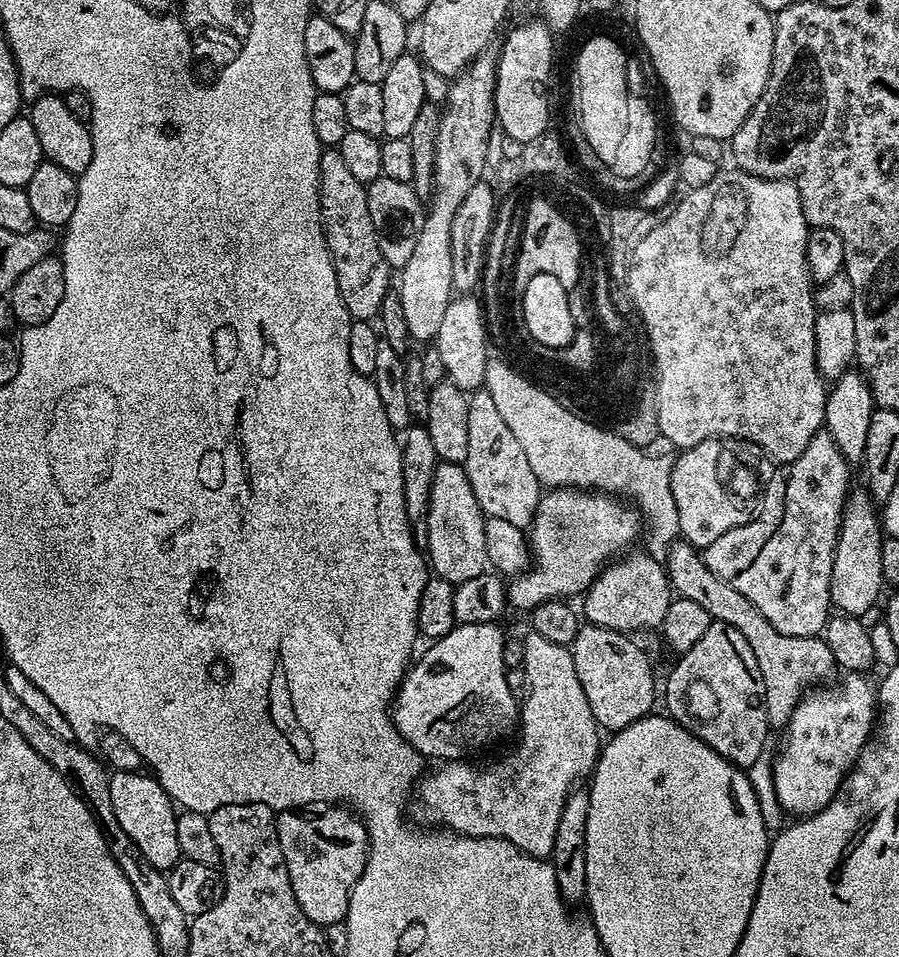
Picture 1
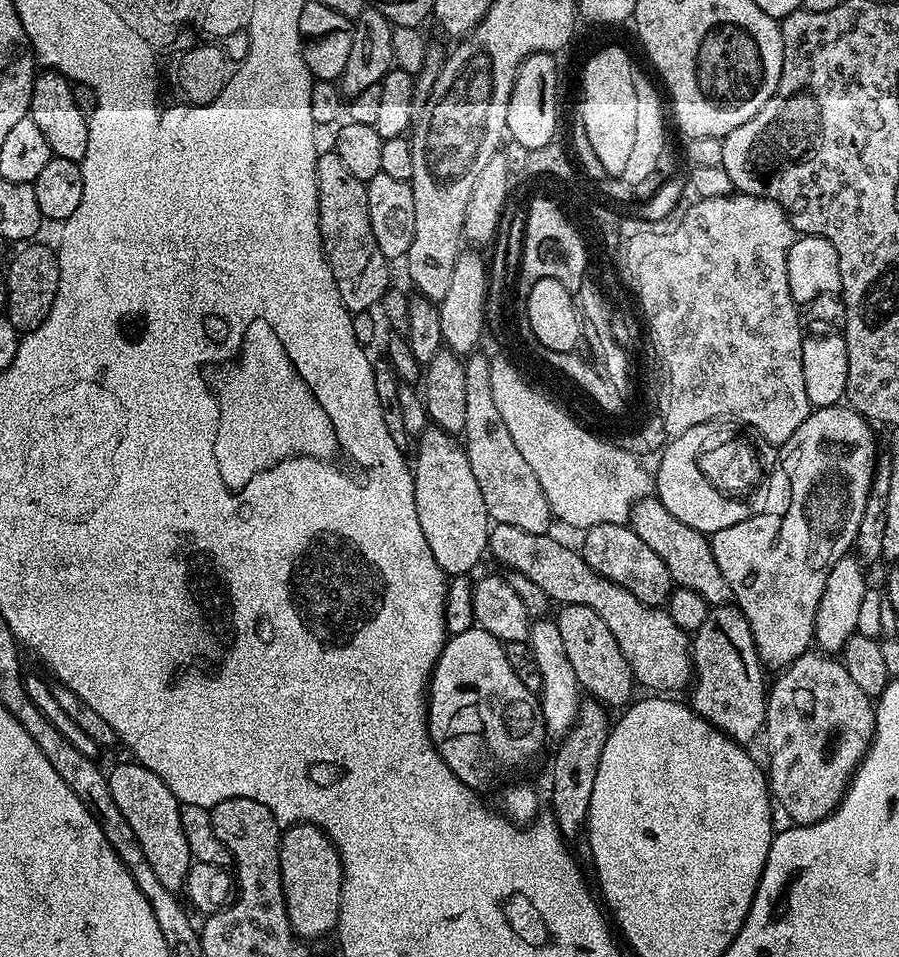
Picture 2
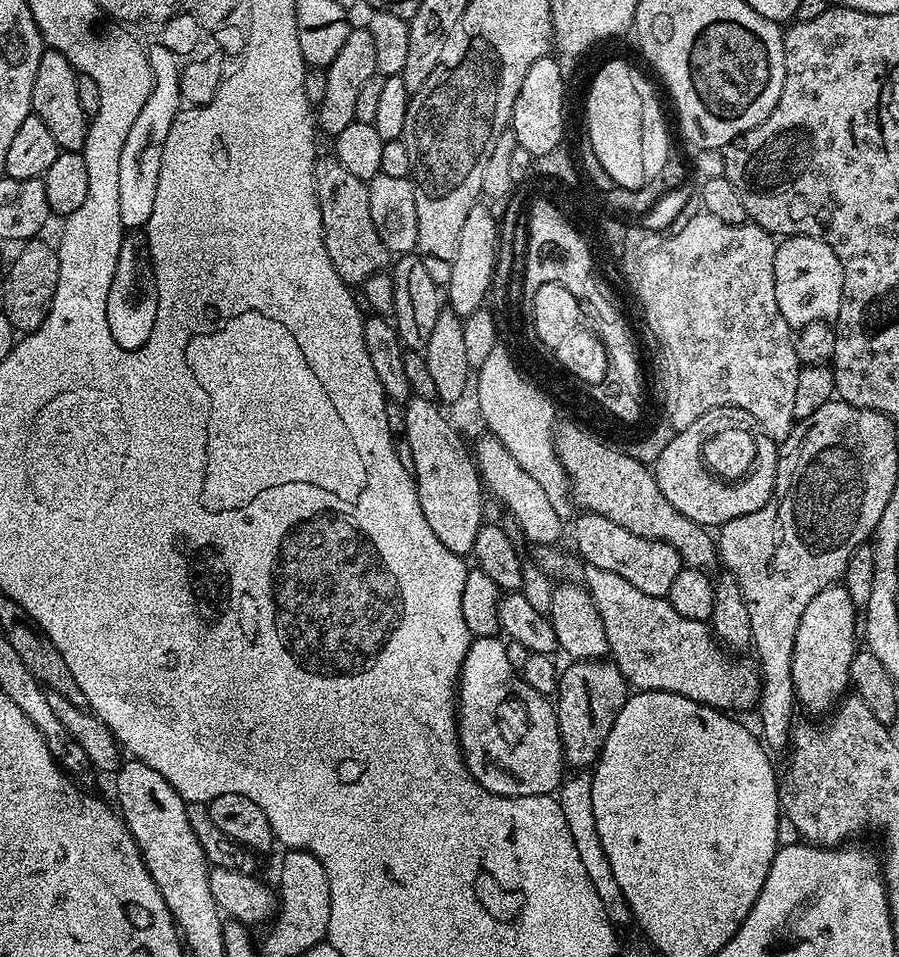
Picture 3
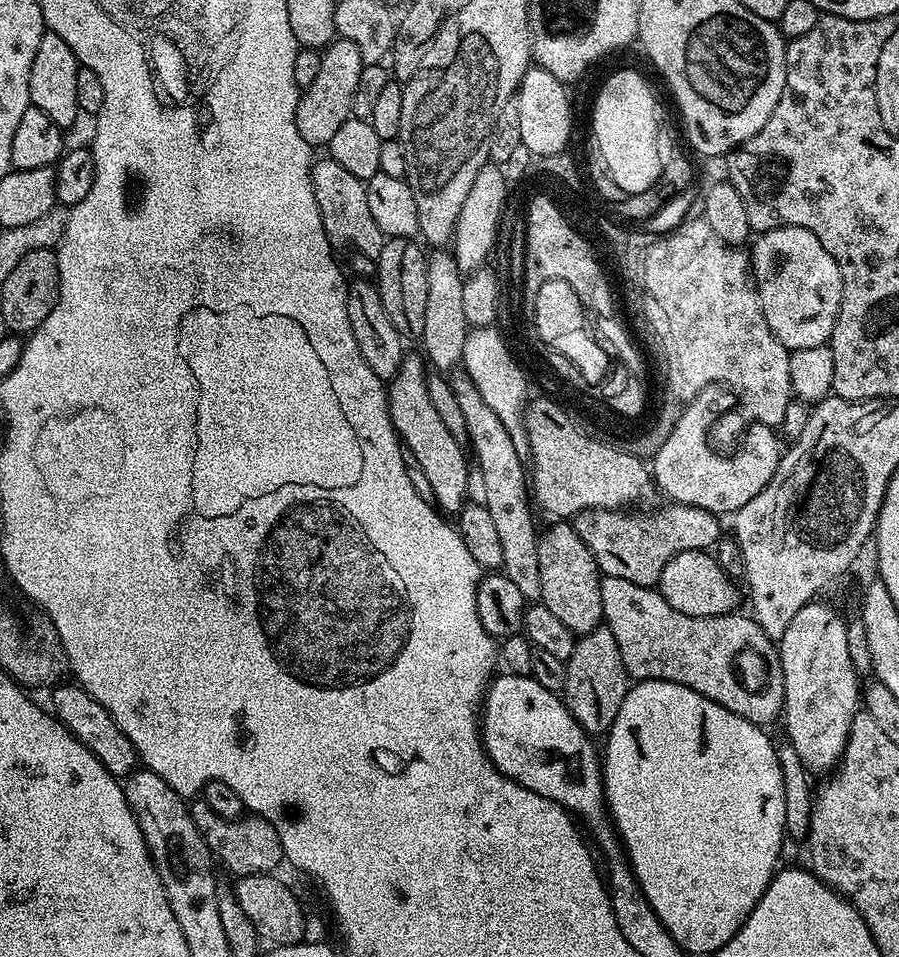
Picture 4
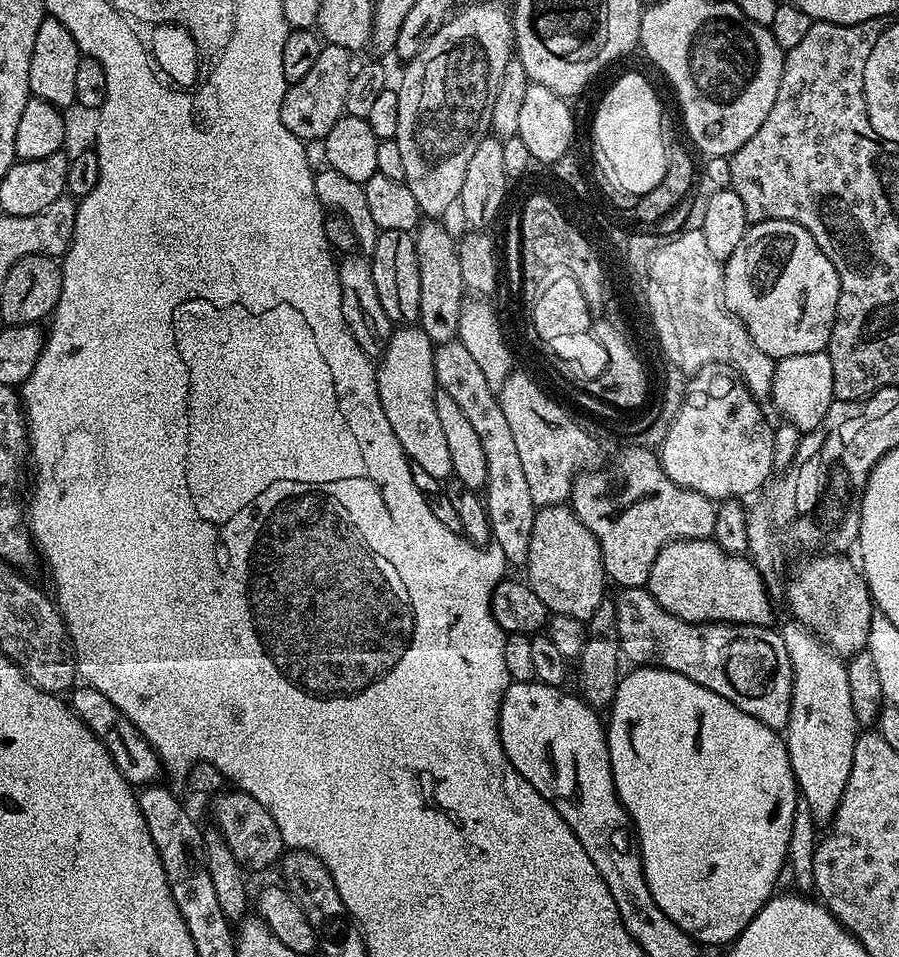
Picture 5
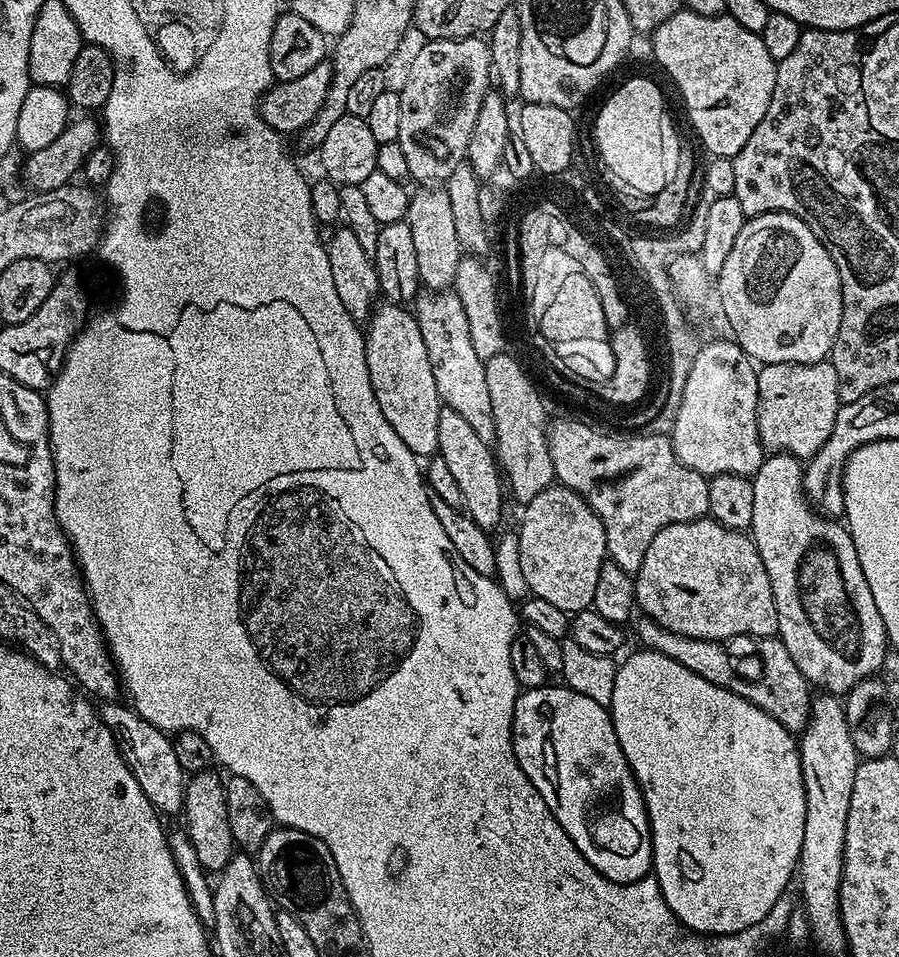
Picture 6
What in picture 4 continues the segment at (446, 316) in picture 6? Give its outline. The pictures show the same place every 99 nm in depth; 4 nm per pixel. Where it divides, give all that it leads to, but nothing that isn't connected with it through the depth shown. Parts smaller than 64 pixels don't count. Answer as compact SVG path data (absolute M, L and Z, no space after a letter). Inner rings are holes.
M453 371L450 383L466 420L466 438L472 442L472 452L476 455L475 467L476 464L480 467L482 503L487 506L501 540L503 575L510 578L510 582L518 587L527 601L537 601L541 594L537 554L539 533L530 508L530 476L526 471L525 457L514 450L514 438L510 438L510 430L506 430L506 426L502 426L502 418L498 418L498 414L486 406L482 394L478 394L478 386L474 386L466 371Z

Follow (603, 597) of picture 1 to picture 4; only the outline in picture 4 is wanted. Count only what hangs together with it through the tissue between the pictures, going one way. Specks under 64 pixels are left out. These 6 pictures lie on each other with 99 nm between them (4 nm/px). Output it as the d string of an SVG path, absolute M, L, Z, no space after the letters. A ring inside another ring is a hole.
M675 502L667 506L669 508L649 516L627 516L629 513L624 510L587 508L574 517L574 527L578 538L582 538L590 554L594 554L604 576L626 578L626 582L634 582L634 586L656 588L670 558L683 552L711 549L722 536L717 513Z

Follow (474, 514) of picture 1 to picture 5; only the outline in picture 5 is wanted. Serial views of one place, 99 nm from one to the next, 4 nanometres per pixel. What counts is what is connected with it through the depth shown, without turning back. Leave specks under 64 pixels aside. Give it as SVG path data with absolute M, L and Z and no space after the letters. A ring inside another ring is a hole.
M400 326L395 329L386 346L384 355L376 364L378 398L394 438L402 442L402 450L412 464L422 466L431 477L440 482L453 475L449 447L446 446L445 431L438 422L435 409L435 394L438 389L434 354L436 349L431 338L418 326Z

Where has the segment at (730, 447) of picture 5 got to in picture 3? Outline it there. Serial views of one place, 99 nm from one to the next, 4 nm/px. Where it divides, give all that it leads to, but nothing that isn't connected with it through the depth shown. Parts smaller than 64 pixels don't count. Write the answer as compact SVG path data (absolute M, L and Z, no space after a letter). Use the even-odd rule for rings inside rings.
M761 434L758 438L756 449L760 451L760 459L757 460L757 468L752 476L736 488L725 489L701 472L698 448L691 443L688 445L680 436L683 435L673 435L672 441L668 443L666 450L662 450L654 465L658 486L662 494L666 494L666 502L670 502L670 506L674 506L678 514L686 514L686 518L690 518L696 524L721 526L731 519L742 518L743 515L758 511L760 496L764 496L765 490L774 480L778 448L773 437Z

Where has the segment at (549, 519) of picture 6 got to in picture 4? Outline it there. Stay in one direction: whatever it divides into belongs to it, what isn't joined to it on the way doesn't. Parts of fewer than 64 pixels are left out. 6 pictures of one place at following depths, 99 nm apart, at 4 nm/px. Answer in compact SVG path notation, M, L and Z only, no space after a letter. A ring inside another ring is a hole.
M552 522L548 529L539 533L537 542L538 569L541 575L539 603L556 615L577 637L585 636L590 630L601 627L604 619L602 610L602 573L596 565L594 554L578 538L575 527L568 522Z

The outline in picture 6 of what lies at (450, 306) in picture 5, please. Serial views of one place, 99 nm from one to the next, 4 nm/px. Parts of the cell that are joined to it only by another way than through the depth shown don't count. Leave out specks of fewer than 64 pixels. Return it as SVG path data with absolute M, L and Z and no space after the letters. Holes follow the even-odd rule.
M420 186L417 192L411 193L408 202L408 215L406 217L410 226L410 235L414 238L414 251L418 254L418 274L420 283L428 290L448 290L456 283L458 274L458 262L462 255L462 249L458 240L458 233L454 226L453 207L450 206L450 198L445 189L440 186Z

